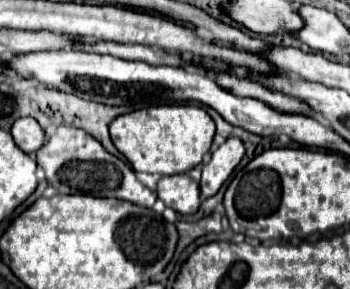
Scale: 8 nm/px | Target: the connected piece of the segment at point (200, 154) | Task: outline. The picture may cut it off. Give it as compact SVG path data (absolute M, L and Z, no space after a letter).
M185 103L145 107L119 115L111 121L109 129L115 147L129 159L135 171L159 175L177 175L191 171L203 161L215 135L213 119L209 113L200 105Z

